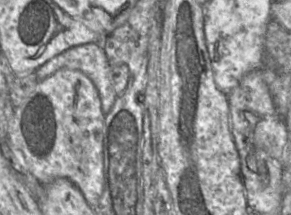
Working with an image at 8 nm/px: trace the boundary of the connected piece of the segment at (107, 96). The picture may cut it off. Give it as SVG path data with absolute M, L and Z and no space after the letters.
M100 42L70 48L48 60L35 74L41 81L62 68L79 70L88 76L98 90L104 115L110 112L118 95L112 84L111 66Z

